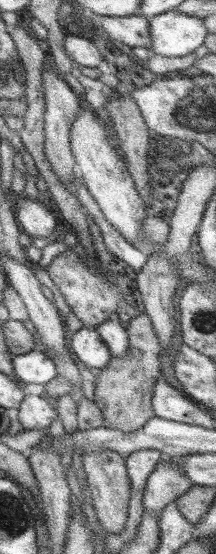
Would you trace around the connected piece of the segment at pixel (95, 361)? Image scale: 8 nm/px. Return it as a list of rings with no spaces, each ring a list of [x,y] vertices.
[[[83,327],[75,333],[72,333],[70,348],[74,356],[86,364],[87,368],[103,369],[111,359],[108,347],[99,338],[95,329]]]

